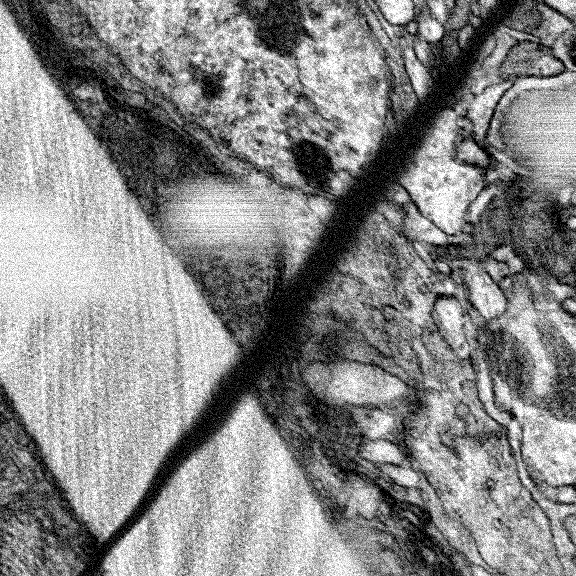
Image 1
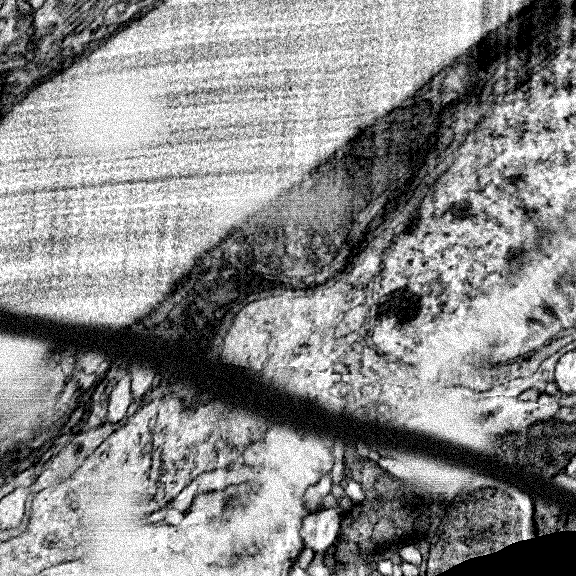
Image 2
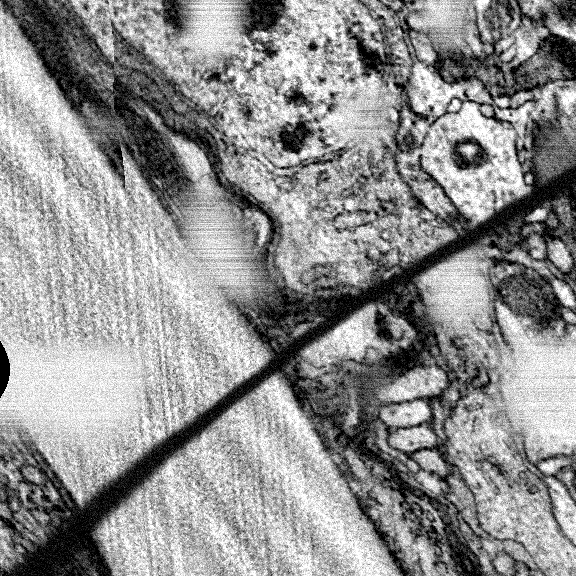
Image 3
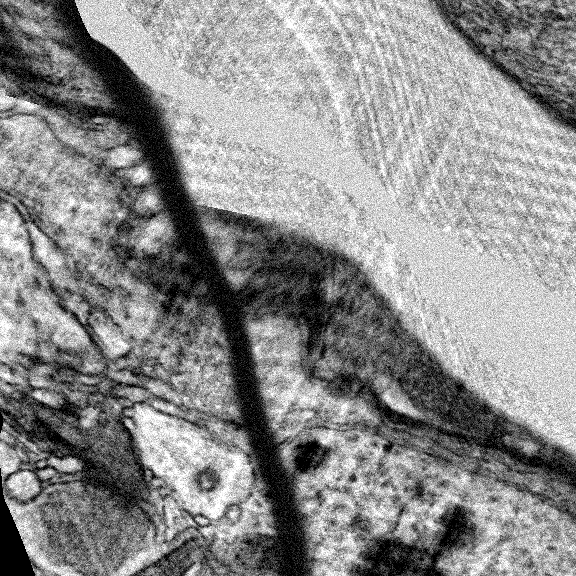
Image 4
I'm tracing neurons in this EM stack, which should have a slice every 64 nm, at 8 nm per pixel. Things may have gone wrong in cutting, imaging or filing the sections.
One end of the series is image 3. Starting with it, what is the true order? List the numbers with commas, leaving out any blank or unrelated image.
3, 4, 2, 1

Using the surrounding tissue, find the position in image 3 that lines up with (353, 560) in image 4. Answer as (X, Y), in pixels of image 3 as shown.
(284, 17)

